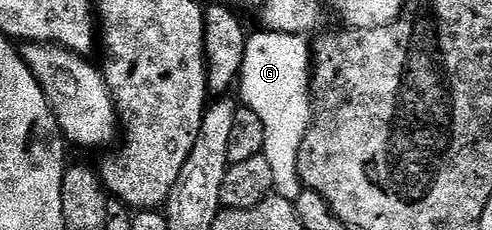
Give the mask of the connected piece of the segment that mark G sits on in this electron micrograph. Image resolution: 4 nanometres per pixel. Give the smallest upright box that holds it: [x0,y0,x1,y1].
[238,33,313,203]

